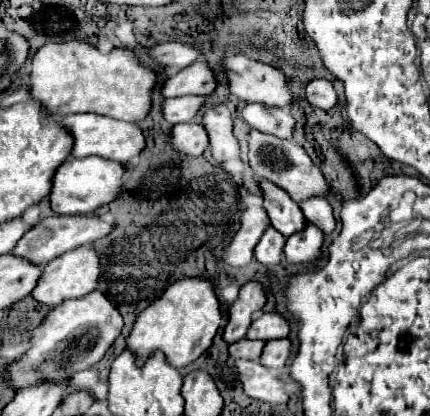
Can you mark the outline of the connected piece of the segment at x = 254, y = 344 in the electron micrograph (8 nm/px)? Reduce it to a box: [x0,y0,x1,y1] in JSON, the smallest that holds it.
[229,339,265,359]

